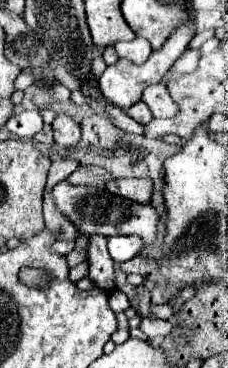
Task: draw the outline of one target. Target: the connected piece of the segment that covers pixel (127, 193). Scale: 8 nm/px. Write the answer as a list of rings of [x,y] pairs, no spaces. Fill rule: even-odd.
[[[133,177],[133,179],[113,179],[107,183],[107,191],[121,195],[125,199],[137,201],[137,203],[149,203],[151,201],[151,191],[153,183],[151,179],[143,177]]]

